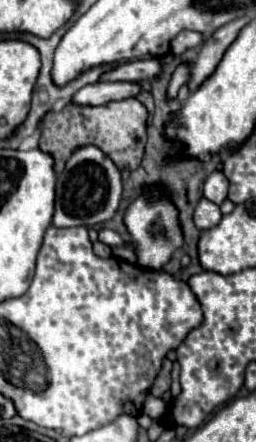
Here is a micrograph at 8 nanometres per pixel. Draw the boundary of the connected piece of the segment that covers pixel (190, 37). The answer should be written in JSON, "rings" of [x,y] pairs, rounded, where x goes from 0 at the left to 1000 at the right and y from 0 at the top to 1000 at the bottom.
{"rings":[[[723,68],[723,72],[707,72],[707,77],[668,95],[668,122],[676,122],[676,127],[707,127],[723,113],[777,104],[785,90],[793,90],[793,81],[785,81],[777,72]]]}

